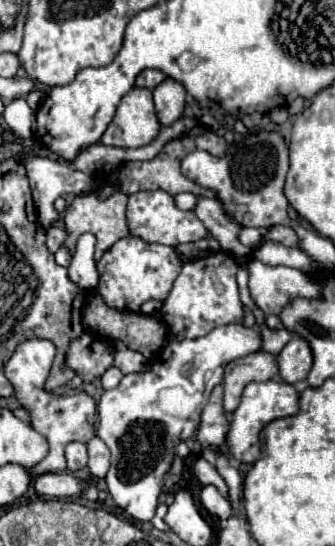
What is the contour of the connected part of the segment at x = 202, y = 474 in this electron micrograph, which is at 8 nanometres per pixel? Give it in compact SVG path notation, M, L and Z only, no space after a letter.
M196 460L194 462L194 474L196 478L202 482L202 484L214 484L226 498L228 498L228 488L226 488L226 482L222 480L220 474L216 474L216 468L206 462L206 460Z

